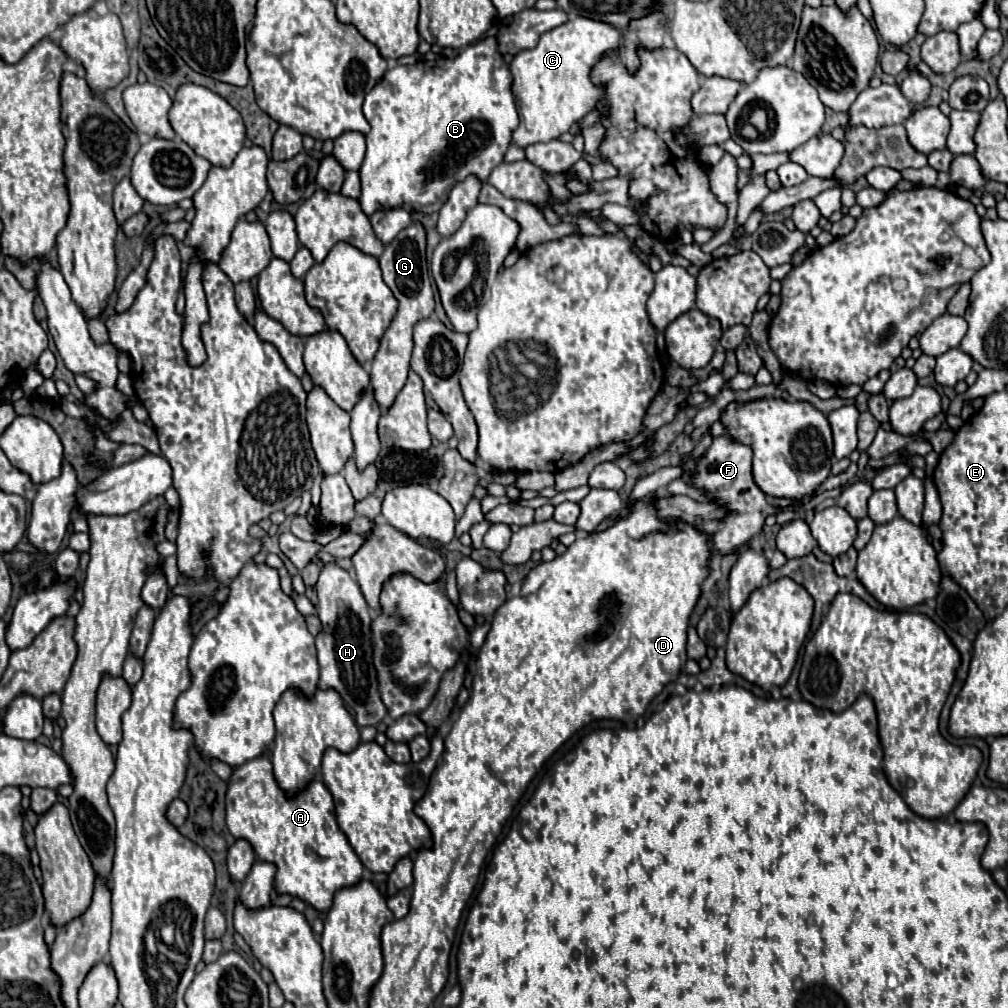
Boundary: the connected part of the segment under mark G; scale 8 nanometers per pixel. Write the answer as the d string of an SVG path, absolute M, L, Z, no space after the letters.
M413 221L409 227L401 229L401 233L385 245L383 255L379 257L379 265L383 271L383 279L393 291L393 295L399 301L397 315L393 317L391 325L381 337L379 351L375 353L373 367L371 367L371 385L375 391L377 403L387 409L391 407L393 399L401 391L401 387L407 381L409 373L409 361L411 361L411 349L413 349L413 325L425 317L429 317L435 309L433 289L427 273L427 261L425 261L425 227L419 221Z

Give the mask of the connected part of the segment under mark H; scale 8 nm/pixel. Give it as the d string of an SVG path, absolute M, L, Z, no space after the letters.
M323 563L315 591L319 597L319 619L323 623L323 631L315 637L321 667L319 687L333 687L339 691L345 707L355 715L359 727L377 727L387 717L387 709L377 691L377 673L371 659L371 615L367 601L351 573L341 569L337 563Z

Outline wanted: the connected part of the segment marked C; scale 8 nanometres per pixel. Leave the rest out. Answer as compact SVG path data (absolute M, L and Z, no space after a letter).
M571 17L567 23L563 23L557 29L551 29L539 37L539 43L533 49L525 49L515 55L511 63L513 71L513 93L517 97L519 107L519 127L513 131L513 143L519 147L529 147L533 143L547 143L551 139L557 139L559 135L567 133L573 123L577 123L581 117L585 117L589 111L595 109L597 101L603 97L603 91L595 87L589 79L589 73L593 65L603 57L603 53L611 49L619 49L619 31L607 23L585 19L585 17Z

